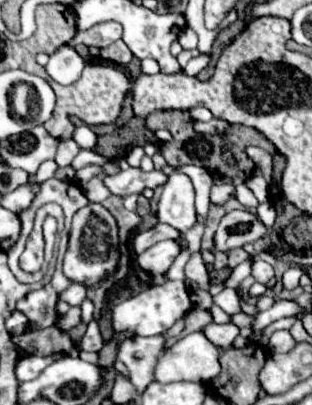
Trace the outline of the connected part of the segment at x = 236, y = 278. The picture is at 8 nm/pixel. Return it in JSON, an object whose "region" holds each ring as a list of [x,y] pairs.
{"region":[[[250,255],[249,260],[239,264],[232,269],[232,273],[229,278],[224,282],[225,286],[237,287],[246,277],[251,275],[251,265],[254,260],[254,255]]]}

